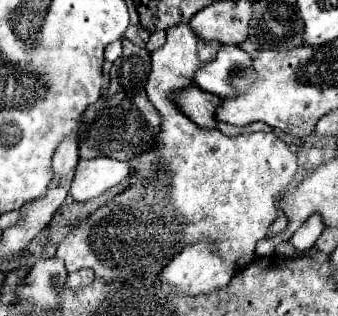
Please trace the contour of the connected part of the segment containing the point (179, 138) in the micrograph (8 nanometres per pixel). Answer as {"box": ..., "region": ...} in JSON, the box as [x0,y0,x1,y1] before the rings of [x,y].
{"box":[57,22,297,280],"region":[[[187,22],[167,30],[165,46],[151,54],[151,74],[147,78],[147,96],[163,116],[163,128],[157,136],[157,144],[151,152],[129,160],[131,186],[123,194],[115,196],[109,204],[87,216],[59,244],[57,258],[65,262],[67,272],[91,268],[95,276],[101,276],[105,280],[145,276],[155,278],[163,270],[163,266],[181,252],[185,244],[193,244],[195,240],[207,238],[215,242],[219,254],[225,260],[235,262],[241,256],[253,256],[255,244],[267,236],[267,228],[277,216],[277,202],[285,194],[287,184],[297,172],[295,154],[273,132],[253,132],[237,138],[227,138],[219,130],[201,128],[179,110],[175,110],[175,106],[167,98],[169,92],[191,86],[191,74],[195,72],[195,68],[213,60],[219,46],[219,42],[207,42],[199,38]]]}

